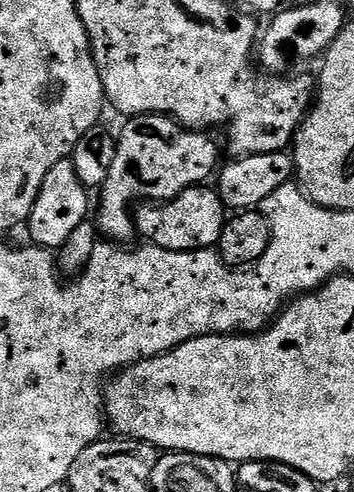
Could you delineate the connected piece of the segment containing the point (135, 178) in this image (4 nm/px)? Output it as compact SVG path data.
M137 114L124 122L127 123L123 131L117 134L117 156L113 156L109 176L98 191L98 233L116 244L130 243L130 238L136 237L133 217L136 203L142 200L147 204L162 204L191 186L206 183L207 177L211 173L212 177L220 165L219 150L221 154L220 143L218 146L210 133L187 130L165 114Z

